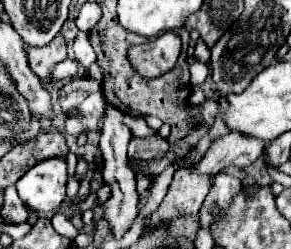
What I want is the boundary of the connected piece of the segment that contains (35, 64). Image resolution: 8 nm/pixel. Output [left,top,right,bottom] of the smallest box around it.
[26,33,66,79]

